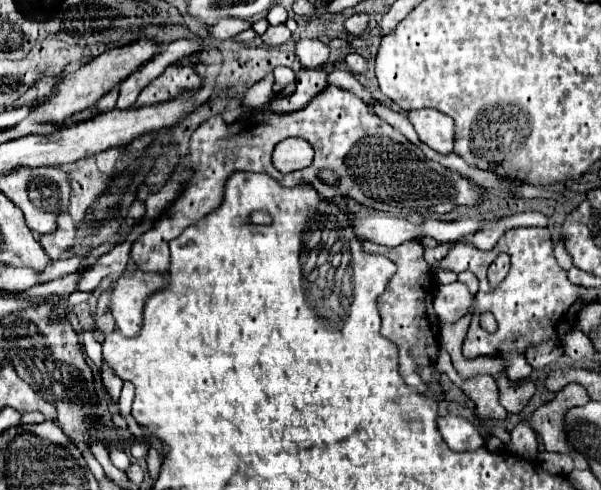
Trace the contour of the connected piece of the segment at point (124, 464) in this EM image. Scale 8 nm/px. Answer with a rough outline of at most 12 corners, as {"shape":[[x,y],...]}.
{"shape":[[108,445],[110,461],[122,471],[128,469],[130,457],[118,445]]}

